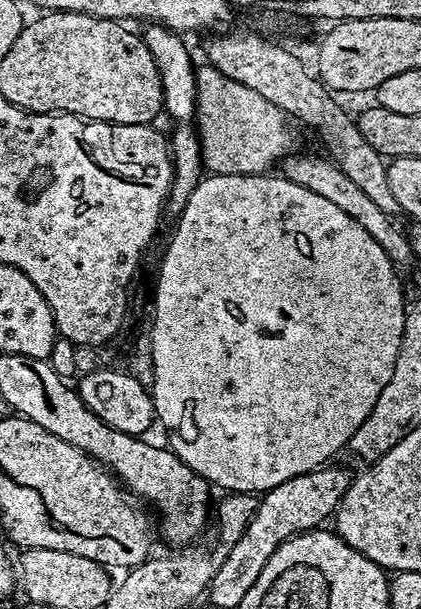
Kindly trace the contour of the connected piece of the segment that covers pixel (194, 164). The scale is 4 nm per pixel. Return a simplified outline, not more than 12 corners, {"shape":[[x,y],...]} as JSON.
{"shape":[[160,25],[143,31],[163,85],[173,183],[165,211],[183,213],[203,178],[197,72],[189,47]]}

